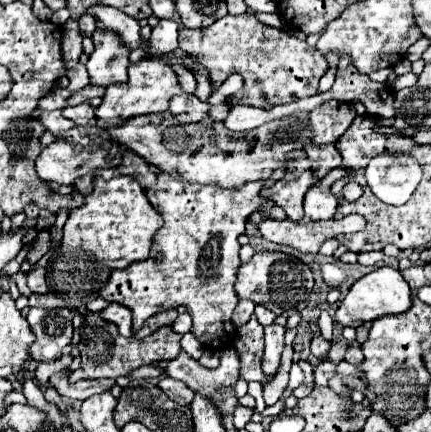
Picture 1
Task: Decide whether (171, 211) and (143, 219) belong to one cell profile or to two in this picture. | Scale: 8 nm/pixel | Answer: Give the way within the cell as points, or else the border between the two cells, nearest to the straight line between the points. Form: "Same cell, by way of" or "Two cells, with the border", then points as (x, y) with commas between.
Two cells, with the border (120, 269), (127, 268), (133, 262), (146, 260), (150, 256), (157, 232), (164, 226), (163, 217), (151, 206), (151, 202), (146, 197), (146, 191)

